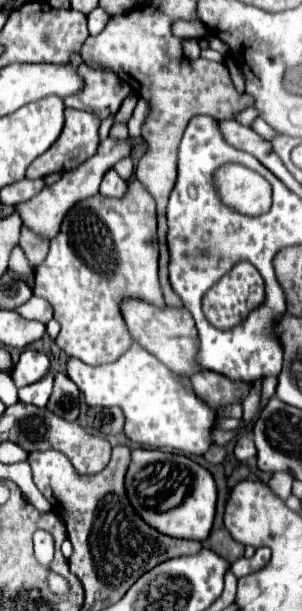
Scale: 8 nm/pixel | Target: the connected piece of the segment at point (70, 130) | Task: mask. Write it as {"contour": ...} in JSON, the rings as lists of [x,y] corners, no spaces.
{"contour":[[[66,108],[66,124],[64,124],[62,134],[50,146],[48,152],[44,152],[40,158],[36,158],[28,166],[26,178],[44,178],[48,172],[68,172],[68,170],[74,170],[76,166],[80,166],[84,160],[88,160],[92,154],[96,154],[96,148],[98,148],[98,128],[100,128],[100,120],[96,116],[86,114],[84,110]]]}

